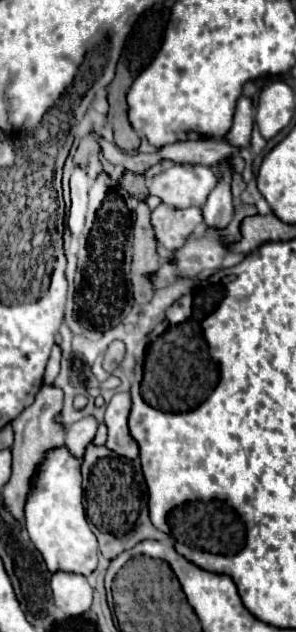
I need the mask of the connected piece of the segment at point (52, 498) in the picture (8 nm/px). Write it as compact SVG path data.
M68 447L48 449L30 481L26 499L26 529L34 547L42 553L48 571L72 571L90 575L98 563L98 543L88 527L82 505L82 457L74 457Z

